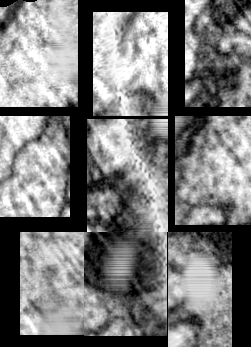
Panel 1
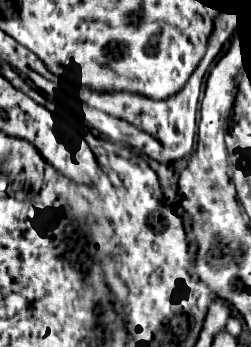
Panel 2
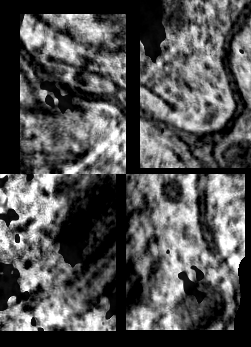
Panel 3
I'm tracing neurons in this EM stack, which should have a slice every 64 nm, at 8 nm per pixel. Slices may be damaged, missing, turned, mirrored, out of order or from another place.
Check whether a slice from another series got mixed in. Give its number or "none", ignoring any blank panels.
1

